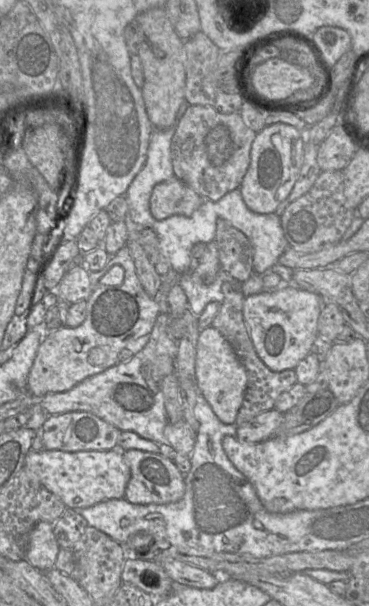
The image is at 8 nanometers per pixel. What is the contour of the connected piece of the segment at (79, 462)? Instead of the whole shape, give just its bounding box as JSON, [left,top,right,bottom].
[25,449,131,509]

